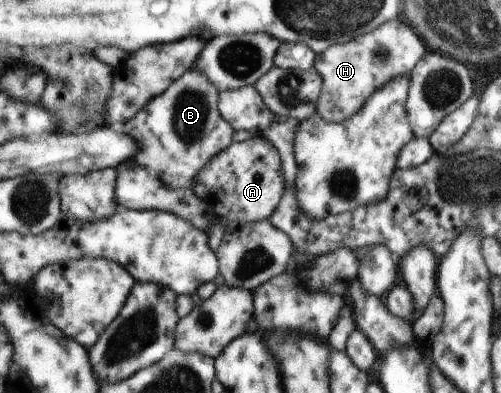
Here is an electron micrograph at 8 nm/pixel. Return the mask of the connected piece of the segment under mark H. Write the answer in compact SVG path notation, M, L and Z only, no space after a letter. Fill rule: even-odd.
M402 18L390 20L350 42L333 44L326 51L317 53L314 67L322 77L323 92L320 92L320 98L316 102L316 114L322 120L342 124L344 120L354 116L360 108L364 108L364 102L372 96L372 92L376 92L396 76L409 74L427 51L424 40ZM330 94L332 98L336 98L336 94L338 98L340 94L344 94L342 110L338 110L336 104L324 102L328 100Z

